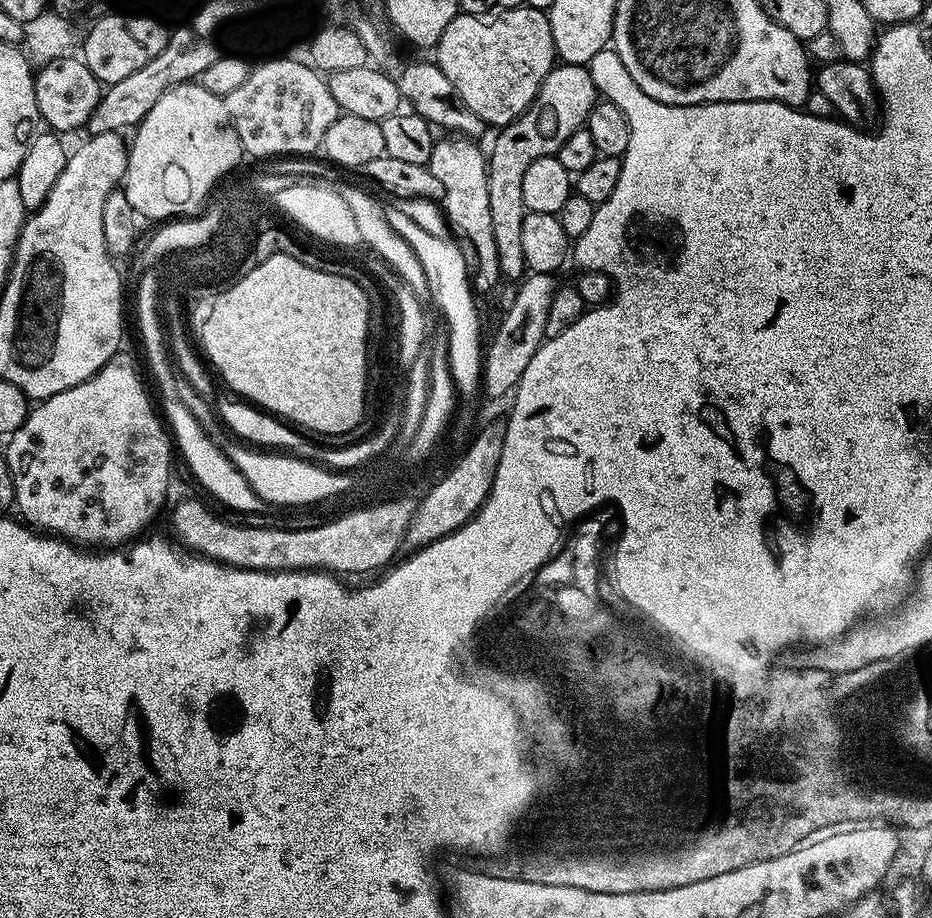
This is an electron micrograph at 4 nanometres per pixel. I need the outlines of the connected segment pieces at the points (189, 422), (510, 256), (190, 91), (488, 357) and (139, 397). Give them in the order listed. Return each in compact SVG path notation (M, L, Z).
M168 400L167 406L162 408L162 412L172 412L172 417L167 419L167 423L170 425L170 432L174 437L175 447L178 449L179 455L180 452L184 455L184 460L188 463L189 470L196 475L197 482L214 499L221 500L226 507L233 508L236 512L256 512L262 508L262 501L251 488L250 482L235 468L220 446L210 442L210 438L203 433L202 426L198 424L190 410L184 412L186 406L180 408L182 402L176 404L176 401Z
M557 63L546 74L538 94L518 119L503 125L492 144L487 157L488 181L486 190L490 194L490 222L494 226L494 246L498 249L498 266L505 281L519 281L526 272L526 258L522 258L522 222L528 212L522 199L522 178L530 162L543 156L559 153L560 144L570 134L585 127L590 110L598 102L594 78L590 78L583 64Z
M189 82L186 84L179 84L170 89L166 94L162 94L162 98L158 98L158 102L154 102L154 106L150 110L150 114L146 114L146 118L140 124L137 124L134 129L136 137L130 140L130 147L128 150L128 168L124 172L122 181L122 190L126 194L126 198L130 198L130 206L134 206L134 210L139 210L148 221L168 222L173 218L183 217L183 212L195 213L197 209L204 203L204 187L211 183L212 176L217 176L225 168L237 167L242 157L242 149L240 146L240 139L237 138L236 133L232 126L232 121L228 119L228 111L224 105L221 97L210 94L210 90L206 90L198 82Z
M529 273L518 285L508 312L501 320L482 360L482 388L492 398L498 398L515 389L526 366L545 340L546 319L556 282L549 273Z
M119 362L108 364L100 371L95 372L86 382L82 382L70 390L62 390L62 394L54 394L49 400L39 401L29 411L28 417L18 426L16 432L7 437L6 442L8 442L8 449L6 449L8 469L12 475L12 485L16 495L14 504L17 509L20 507L24 511L25 517L23 516L23 519L33 529L43 530L45 533L69 542L75 542L77 545L124 546L135 541L141 534L149 531L148 523L159 514L160 507L163 506L164 499L168 496L168 479L172 476L172 452L174 456L174 448L157 409L155 412L151 402L148 401L148 392L144 389L139 374L128 364L119 364Z

